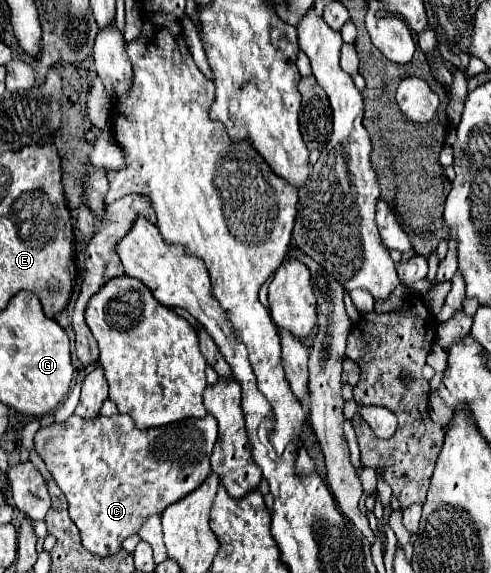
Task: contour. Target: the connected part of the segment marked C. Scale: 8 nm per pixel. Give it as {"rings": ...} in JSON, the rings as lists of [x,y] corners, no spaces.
{"rings":[[[210,413],[204,419],[184,419],[146,431],[138,431],[130,415],[100,415],[94,419],[80,419],[78,415],[72,415],[64,423],[40,427],[34,435],[34,449],[46,463],[46,469],[50,471],[56,485],[62,489],[68,501],[70,517],[80,529],[82,545],[88,551],[106,557],[118,553],[122,541],[128,535],[138,533],[146,517],[162,513],[168,505],[186,497],[204,483],[204,479],[210,475],[210,453],[214,449],[216,435],[218,423]]]}

